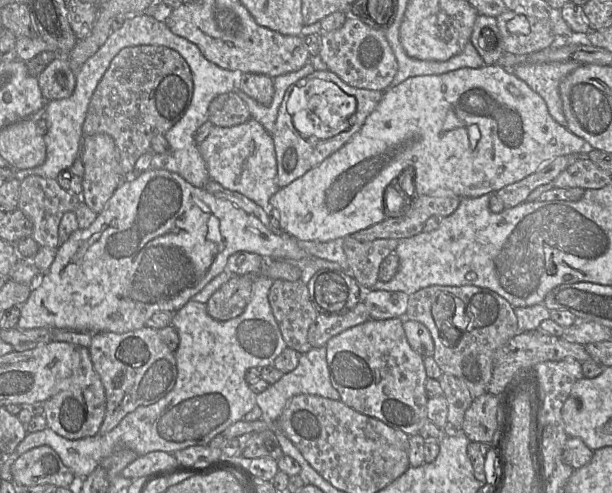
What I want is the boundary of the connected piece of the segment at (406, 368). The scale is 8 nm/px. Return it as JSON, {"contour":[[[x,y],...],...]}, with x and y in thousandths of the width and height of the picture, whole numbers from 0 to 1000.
{"contour":[[[655,645],[606,647],[542,684],[531,700],[533,726],[542,783],[554,795],[556,811],[580,834],[619,850],[631,862],[658,874],[667,884],[685,878],[698,848],[694,779],[698,759],[693,730],[667,696]]]}

